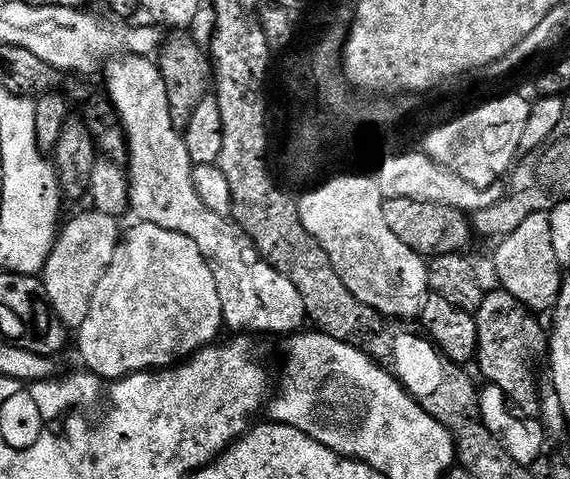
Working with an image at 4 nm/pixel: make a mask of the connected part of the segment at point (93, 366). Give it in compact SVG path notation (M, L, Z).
M142 221L136 222L134 225L136 227L128 235L126 232L120 238L119 247L113 253L113 261L109 265L105 277L101 277L101 281L97 285L97 293L93 293L91 298L89 317L85 317L85 325L81 325L77 329L79 355L83 358L84 365L87 366L84 368L104 381L124 379L126 375L135 375L139 371L153 371L176 366L190 359L196 351L202 351L204 347L212 346L220 338L219 330L224 330L225 327L221 313L221 297L217 297L217 281L213 281L213 273L209 269L205 257L201 257L201 249L197 249L197 245L193 245L193 241L189 241L189 237L185 237L181 233L173 233L169 229L161 229L157 225Z

